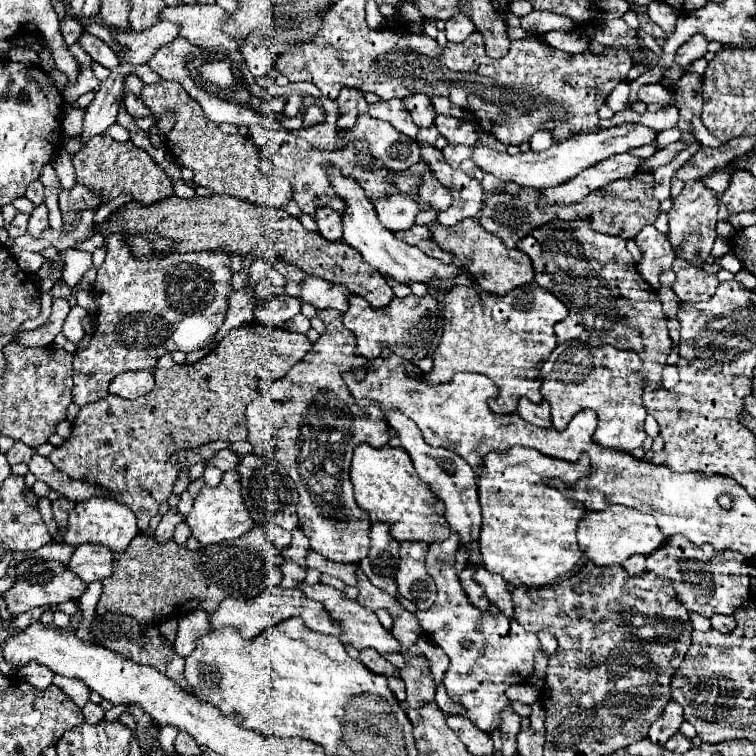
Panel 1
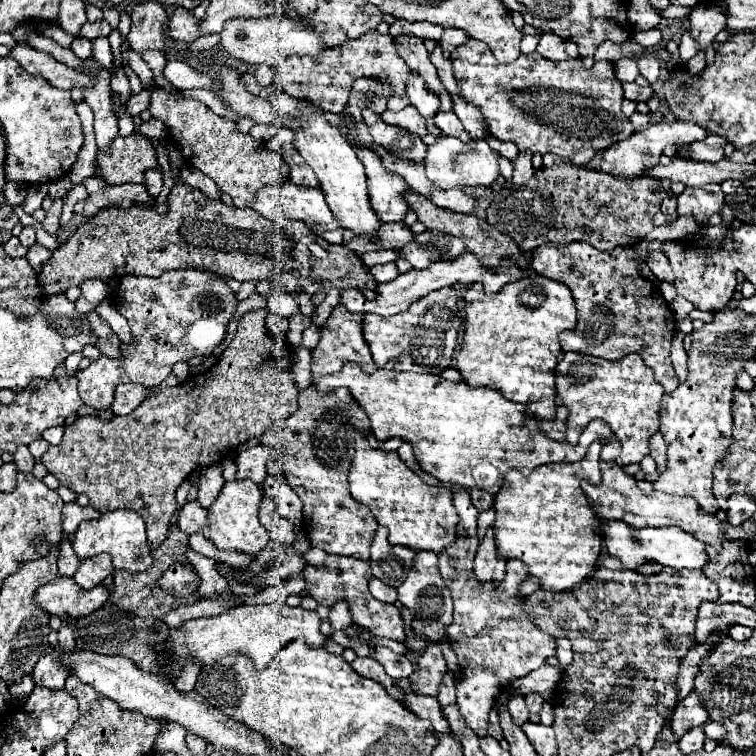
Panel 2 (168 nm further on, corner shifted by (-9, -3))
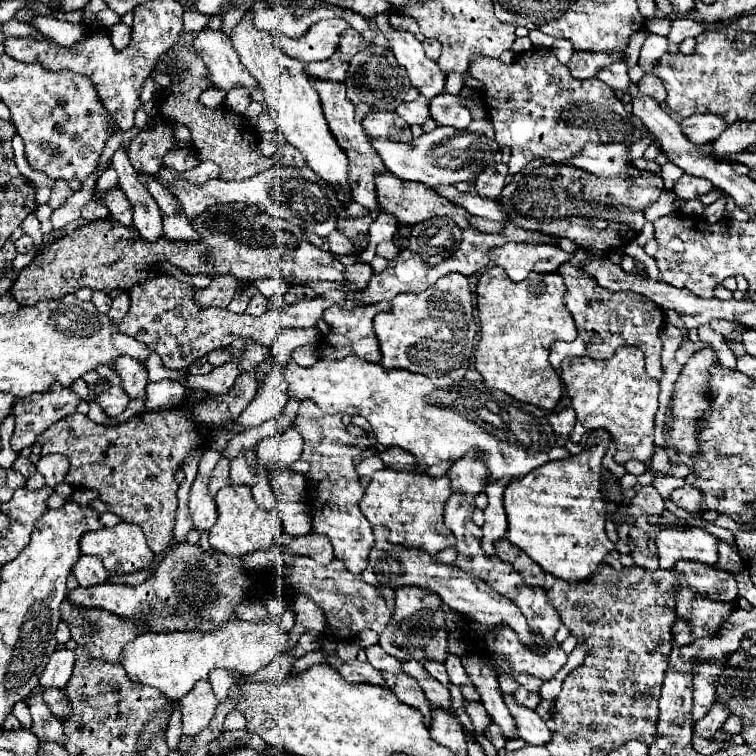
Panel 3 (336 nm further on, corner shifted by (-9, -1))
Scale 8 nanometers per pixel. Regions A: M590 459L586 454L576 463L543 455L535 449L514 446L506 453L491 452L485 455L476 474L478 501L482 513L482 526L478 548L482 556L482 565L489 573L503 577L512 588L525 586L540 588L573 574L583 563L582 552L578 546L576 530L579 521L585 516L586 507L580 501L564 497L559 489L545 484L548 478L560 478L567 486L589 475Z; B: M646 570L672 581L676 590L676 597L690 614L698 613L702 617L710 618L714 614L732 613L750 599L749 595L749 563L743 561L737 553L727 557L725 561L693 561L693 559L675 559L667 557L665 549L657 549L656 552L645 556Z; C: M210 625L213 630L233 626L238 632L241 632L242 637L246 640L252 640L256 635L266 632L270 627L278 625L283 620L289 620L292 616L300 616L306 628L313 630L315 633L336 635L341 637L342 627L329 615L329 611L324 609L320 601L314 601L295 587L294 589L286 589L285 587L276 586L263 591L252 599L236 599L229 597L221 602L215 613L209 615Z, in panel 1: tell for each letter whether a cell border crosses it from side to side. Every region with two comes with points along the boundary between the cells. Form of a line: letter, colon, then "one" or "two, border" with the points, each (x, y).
A: one
B: one
C: one

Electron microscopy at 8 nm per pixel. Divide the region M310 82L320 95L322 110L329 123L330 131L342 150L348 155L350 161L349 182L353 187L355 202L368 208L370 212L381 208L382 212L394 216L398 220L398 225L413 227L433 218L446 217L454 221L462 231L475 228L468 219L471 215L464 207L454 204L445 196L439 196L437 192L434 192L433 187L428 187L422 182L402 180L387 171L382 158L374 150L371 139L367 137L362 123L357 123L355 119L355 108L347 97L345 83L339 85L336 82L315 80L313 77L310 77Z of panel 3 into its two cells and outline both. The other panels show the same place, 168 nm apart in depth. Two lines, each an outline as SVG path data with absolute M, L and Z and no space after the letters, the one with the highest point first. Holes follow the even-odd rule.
M310 77L314 89L317 90L322 101L322 110L329 123L330 131L337 139L338 144L346 152L350 161L349 182L353 187L353 200L368 208L370 212L381 208L377 196L377 176L387 171L386 165L378 152L374 150L371 139L367 137L362 123L357 123L355 119L355 108L350 99L347 97L345 83L339 85L336 82L326 82L315 80Z
M386 171L384 174L378 174L376 184L378 202L381 205L382 212L394 216L398 220L398 225L413 227L418 223L427 222L433 218L446 217L454 221L462 231L475 228L468 219L471 215L464 207L454 204L445 196L439 196L437 192L434 192L433 187L428 187L422 182L402 180Z

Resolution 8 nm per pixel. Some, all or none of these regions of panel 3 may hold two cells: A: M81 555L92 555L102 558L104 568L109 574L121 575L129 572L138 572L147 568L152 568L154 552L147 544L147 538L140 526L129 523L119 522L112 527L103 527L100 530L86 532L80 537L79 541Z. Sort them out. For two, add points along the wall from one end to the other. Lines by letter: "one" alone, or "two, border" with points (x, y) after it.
A: one

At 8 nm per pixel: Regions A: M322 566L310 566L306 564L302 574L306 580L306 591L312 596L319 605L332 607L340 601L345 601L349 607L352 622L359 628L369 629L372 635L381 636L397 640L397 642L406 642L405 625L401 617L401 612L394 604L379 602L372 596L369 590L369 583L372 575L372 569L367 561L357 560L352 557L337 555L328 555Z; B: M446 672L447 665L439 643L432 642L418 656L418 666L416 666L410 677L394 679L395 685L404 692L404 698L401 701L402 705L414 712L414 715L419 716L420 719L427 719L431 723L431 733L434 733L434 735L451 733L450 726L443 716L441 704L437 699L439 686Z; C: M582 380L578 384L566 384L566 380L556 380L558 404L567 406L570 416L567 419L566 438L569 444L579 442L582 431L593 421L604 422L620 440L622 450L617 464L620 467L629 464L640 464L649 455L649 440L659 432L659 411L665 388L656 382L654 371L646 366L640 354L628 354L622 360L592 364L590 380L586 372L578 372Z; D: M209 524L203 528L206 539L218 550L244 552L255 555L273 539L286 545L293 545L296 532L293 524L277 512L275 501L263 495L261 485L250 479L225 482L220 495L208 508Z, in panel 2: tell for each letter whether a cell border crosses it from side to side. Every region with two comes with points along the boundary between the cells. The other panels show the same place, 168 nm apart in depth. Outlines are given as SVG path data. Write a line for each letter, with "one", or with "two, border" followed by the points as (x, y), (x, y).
A: one
B: two, border (409, 677), (410, 684), (417, 692), (436, 697)
C: one
D: two, border (263, 495), (259, 499), (258, 518), (271, 538)

